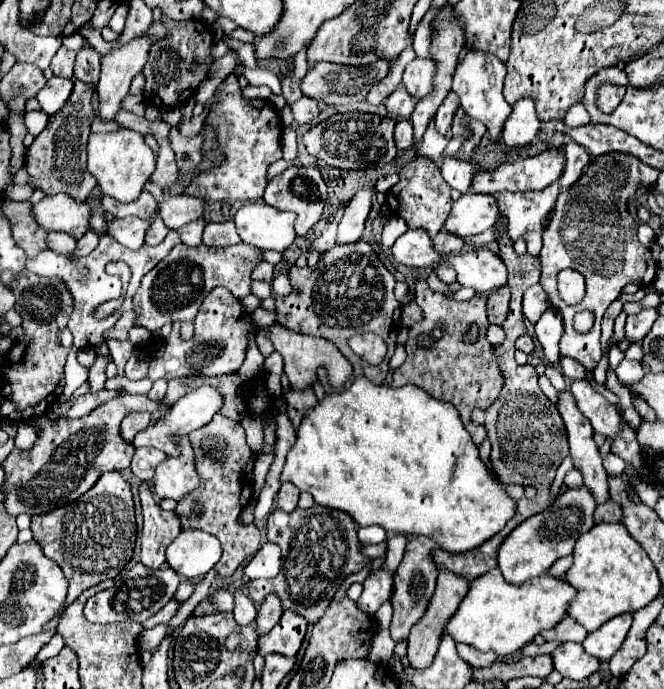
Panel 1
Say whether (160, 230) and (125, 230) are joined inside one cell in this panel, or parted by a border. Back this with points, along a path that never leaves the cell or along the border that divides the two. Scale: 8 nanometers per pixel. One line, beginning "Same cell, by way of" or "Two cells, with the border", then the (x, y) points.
Two cells, with the border (145, 244), (147, 232), (151, 229), (152, 224), (159, 216)

